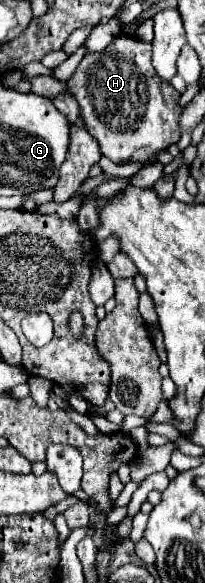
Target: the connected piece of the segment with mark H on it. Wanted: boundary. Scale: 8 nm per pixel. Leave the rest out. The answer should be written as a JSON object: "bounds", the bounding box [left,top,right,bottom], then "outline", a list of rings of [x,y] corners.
{"bounds":[68,34,180,164],"outline":[[[122,34],[102,52],[86,54],[68,80],[68,90],[80,104],[84,128],[98,140],[100,152],[116,164],[132,160],[148,164],[158,150],[180,140],[180,94],[156,76],[150,58],[150,44]]]}

